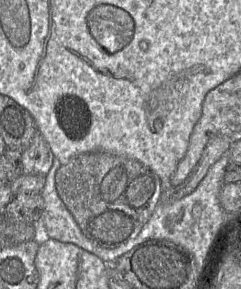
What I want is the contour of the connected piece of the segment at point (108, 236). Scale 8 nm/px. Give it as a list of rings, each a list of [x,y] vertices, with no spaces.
[[[104,151],[83,152],[59,167],[56,190],[82,233],[96,245],[116,248],[135,238],[162,193],[161,179],[141,162]]]

